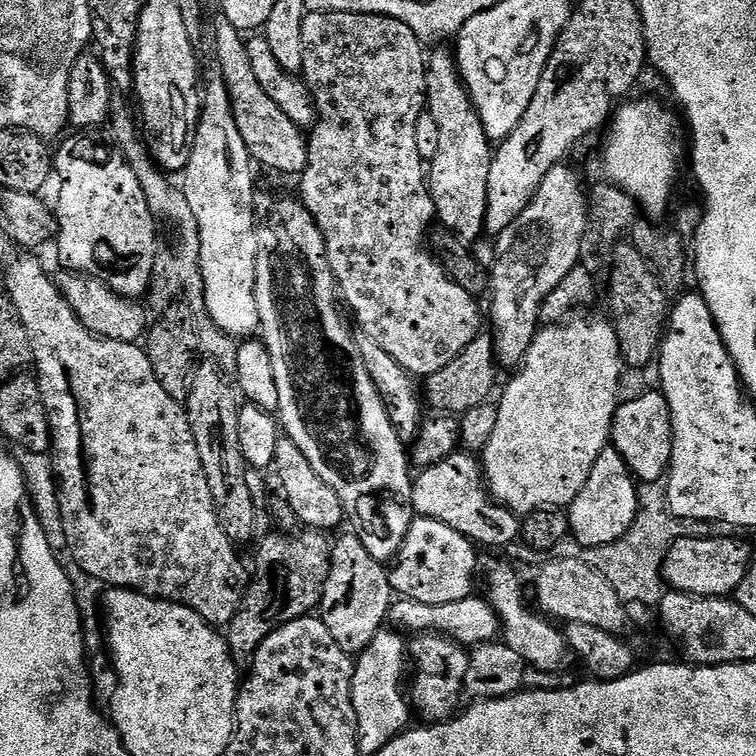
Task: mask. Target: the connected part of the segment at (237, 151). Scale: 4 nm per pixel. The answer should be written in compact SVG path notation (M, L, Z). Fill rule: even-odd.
M212 70L208 85L202 88L200 119L196 121L196 133L192 139L190 162L182 173L182 189L190 207L194 210L195 221L200 227L200 272L204 283L205 308L210 318L226 335L233 338L252 338L257 335L258 298L256 297L256 258L258 238L256 237L256 194L258 185L252 177L254 161L238 134L238 122L234 122L234 110L230 106L228 91L219 71Z

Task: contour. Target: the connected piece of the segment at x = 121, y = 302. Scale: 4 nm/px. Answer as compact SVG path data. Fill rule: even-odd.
M60 270L54 276L60 293L70 302L74 314L95 336L101 336L114 342L137 343L145 335L150 319L144 313L144 308L135 299L120 296L106 282L96 276L89 276L75 270Z

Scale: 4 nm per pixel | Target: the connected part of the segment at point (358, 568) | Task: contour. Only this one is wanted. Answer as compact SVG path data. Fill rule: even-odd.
M347 534L332 545L332 561L328 567L328 575L324 578L324 591L320 593L318 618L330 630L330 638L342 646L350 654L359 654L374 642L374 638L385 627L394 603L394 593L388 587L388 572L385 565L379 564L370 554L366 554L366 546L355 534Z

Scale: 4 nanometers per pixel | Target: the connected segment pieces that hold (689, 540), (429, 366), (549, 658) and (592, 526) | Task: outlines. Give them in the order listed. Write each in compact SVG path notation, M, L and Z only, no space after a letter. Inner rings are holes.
M684 534L674 542L674 546L670 546L660 575L664 577L665 585L671 591L685 592L691 596L723 596L728 598L735 593L736 588L746 578L749 565L753 563L753 560L752 552L744 540L735 540L732 536L688 536L688 534Z
M316 11L308 12L302 22L302 76L312 94L317 119L308 136L306 170L298 177L298 199L314 218L322 234L332 277L336 279L336 287L346 308L348 303L353 318L360 323L359 331L374 338L374 342L378 342L378 346L382 346L382 350L386 350L386 354L390 354L390 358L394 358L398 366L402 366L416 378L427 378L430 374L442 370L442 366L450 366L450 362L454 362L454 358L458 358L458 354L462 354L462 350L466 350L466 346L470 346L470 342L474 342L474 338L482 332L480 308L476 305L477 297L453 280L435 255L432 257L430 253L424 252L424 235L428 232L428 223L436 220L436 207L428 189L426 161L419 156L416 144L417 122L425 113L426 106L426 52L423 52L422 47L424 46L420 37L414 34L410 26L389 16L366 15L361 12Z
M500 564L488 572L488 592L486 599L498 614L502 625L503 643L510 646L510 650L524 659L525 665L538 671L559 673L570 660L570 649L565 633L560 632L551 619L545 618L539 611L528 609L524 601L524 588L520 585L520 576L508 564ZM556 627L556 628L555 628Z
M604 448L598 462L594 462L594 470L590 470L586 486L582 486L582 494L567 509L571 539L578 541L581 549L601 548L621 540L634 522L637 507L638 484L631 470L616 448Z

